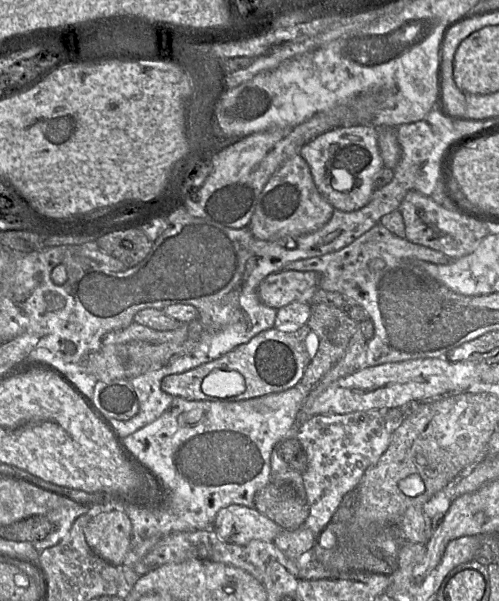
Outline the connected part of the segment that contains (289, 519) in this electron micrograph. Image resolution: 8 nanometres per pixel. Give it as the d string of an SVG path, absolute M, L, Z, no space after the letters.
M273 481L256 493L253 508L288 530L304 526L309 515L301 492L291 485Z

